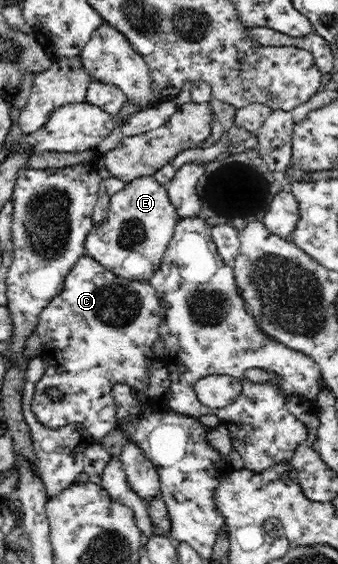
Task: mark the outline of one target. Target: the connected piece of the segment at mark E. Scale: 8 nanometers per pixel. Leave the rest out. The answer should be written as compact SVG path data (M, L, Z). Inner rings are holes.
M153 176L135 178L111 196L107 217L88 233L86 254L122 278L149 281L160 268L179 220L165 185L161 185Z

